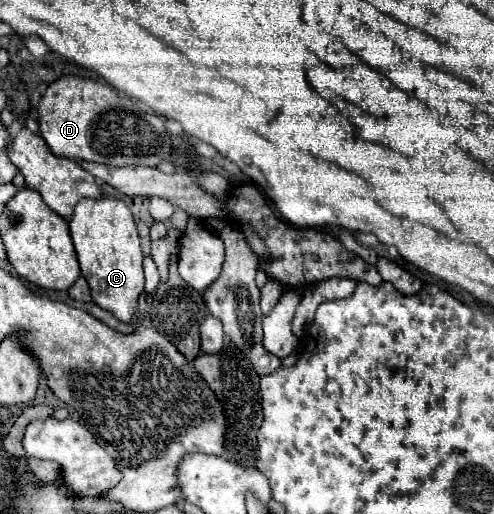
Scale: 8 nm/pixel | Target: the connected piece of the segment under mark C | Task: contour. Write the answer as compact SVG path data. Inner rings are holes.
M84 198L76 204L74 216L68 220L70 236L78 252L82 276L86 278L92 302L112 312L120 322L130 322L138 310L138 298L144 292L142 250L130 208L114 198Z

